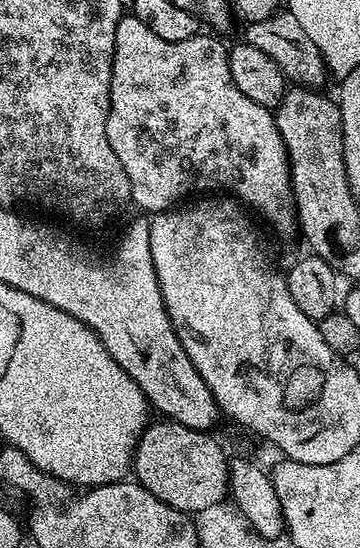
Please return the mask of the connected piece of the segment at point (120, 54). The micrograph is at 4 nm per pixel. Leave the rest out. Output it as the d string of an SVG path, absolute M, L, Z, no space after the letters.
M124 16L117 24L115 33L115 55L111 69L111 107L107 121L107 135L109 146L117 152L117 160L121 160L121 168L125 168L125 176L131 181L131 202L139 205L143 212L158 212L170 210L176 204L182 203L188 196L198 195L200 192L226 192L234 196L244 207L256 210L281 237L287 238L296 233L297 219L295 217L295 197L291 191L291 165L287 159L285 140L281 140L281 132L277 132L277 124L272 111L261 104L253 104L237 84L233 84L233 76L229 76L228 47L222 46L215 38L210 38L206 32L194 34L189 40L166 42L154 32L149 32L145 24L134 16Z

